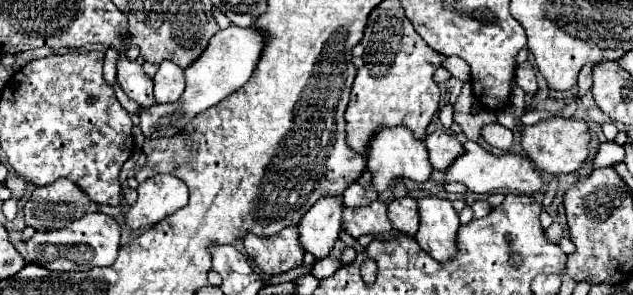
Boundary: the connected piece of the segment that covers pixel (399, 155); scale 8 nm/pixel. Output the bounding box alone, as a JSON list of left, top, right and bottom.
[367,125,433,193]

